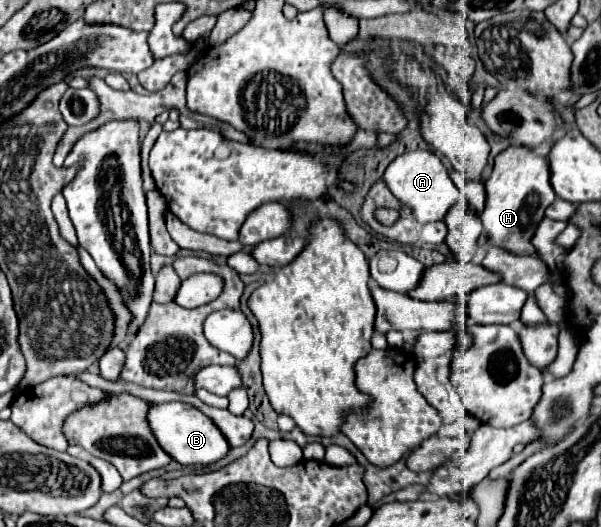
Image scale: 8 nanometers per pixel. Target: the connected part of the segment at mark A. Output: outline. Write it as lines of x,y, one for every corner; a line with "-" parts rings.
414,150
414,152
406,152
406,154
398,156
384,172
384,182
388,184
392,194
400,196
400,200
404,200
404,204
408,204
408,208
412,208
412,212
416,212
416,220
422,224
444,220
448,210
454,204
462,202
460,190
448,176
446,168
438,160
438,156
432,154
432,150

